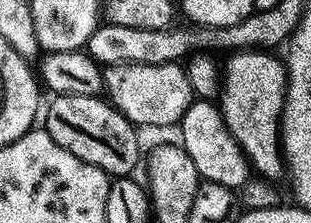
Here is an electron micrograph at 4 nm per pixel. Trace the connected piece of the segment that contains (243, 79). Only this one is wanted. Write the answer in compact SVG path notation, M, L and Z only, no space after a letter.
M250 49L236 52L233 64L229 67L229 76L223 79L223 94L219 99L222 115L229 131L236 137L237 144L244 149L252 170L258 176L277 179L283 173L283 156L281 153L281 110L285 104L285 84L287 67L284 62L276 59L276 54L266 53L261 49Z

